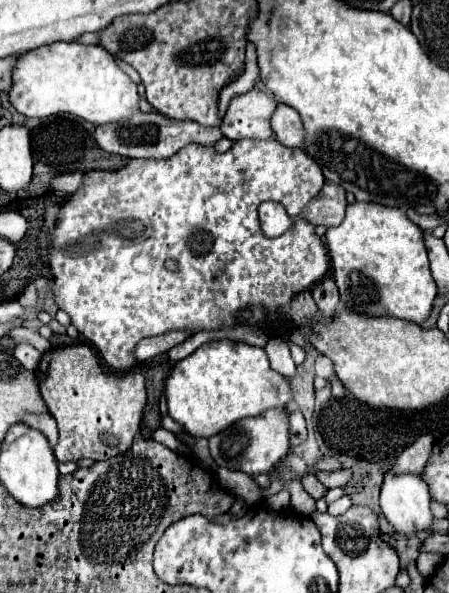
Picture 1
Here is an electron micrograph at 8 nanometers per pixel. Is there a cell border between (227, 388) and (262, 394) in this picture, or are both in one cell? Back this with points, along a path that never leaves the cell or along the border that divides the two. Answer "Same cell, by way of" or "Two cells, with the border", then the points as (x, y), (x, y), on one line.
Same cell, by way of (237, 394), (248, 398)

